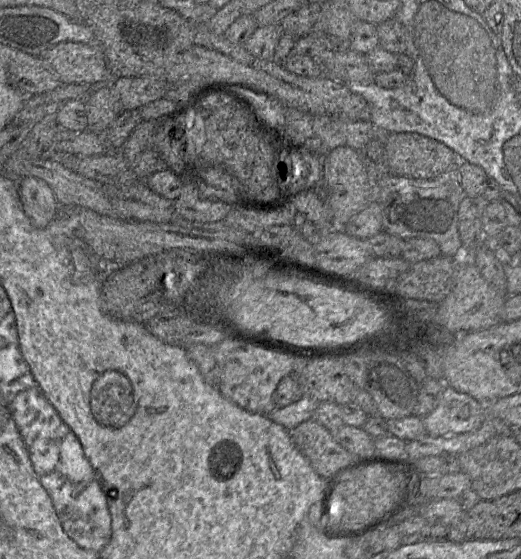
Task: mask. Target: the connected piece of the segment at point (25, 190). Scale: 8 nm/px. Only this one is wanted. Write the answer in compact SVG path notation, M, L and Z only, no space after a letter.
M26 176L16 182L23 210L34 227L46 228L59 212L59 204L50 186L43 180Z

